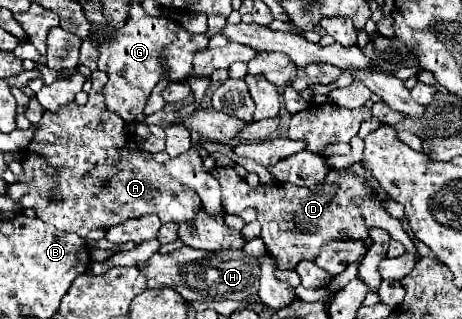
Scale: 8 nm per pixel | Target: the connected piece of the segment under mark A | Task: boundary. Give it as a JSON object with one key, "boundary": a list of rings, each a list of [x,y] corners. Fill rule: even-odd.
{"boundary":[[[102,71],[92,73],[92,91],[88,93],[88,103],[84,107],[76,103],[68,103],[60,111],[44,111],[38,131],[34,133],[32,143],[26,151],[26,161],[22,163],[24,175],[16,181],[28,183],[30,191],[20,199],[22,207],[36,209],[38,217],[60,231],[72,231],[80,237],[86,237],[92,229],[108,229],[112,225],[120,225],[124,219],[130,217],[144,217],[148,213],[154,213],[160,217],[162,223],[192,223],[196,221],[196,215],[202,207],[200,197],[190,187],[184,187],[182,183],[176,183],[174,179],[164,179],[164,167],[152,159],[144,159],[140,155],[120,155],[118,149],[124,147],[124,141],[128,135],[124,135],[126,121],[110,111],[104,101],[104,85],[108,83],[108,75]],[[58,181],[60,187],[52,201],[52,183]]]}

